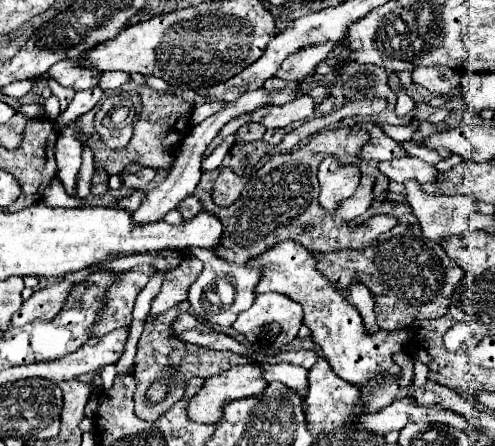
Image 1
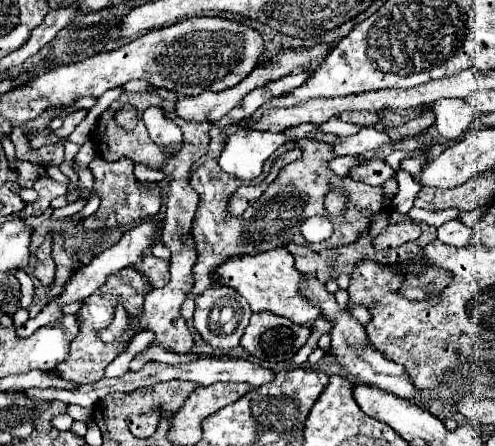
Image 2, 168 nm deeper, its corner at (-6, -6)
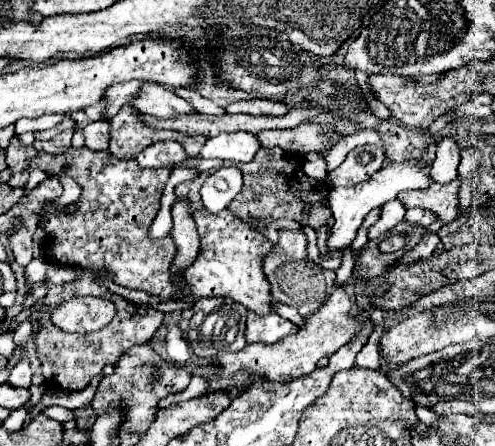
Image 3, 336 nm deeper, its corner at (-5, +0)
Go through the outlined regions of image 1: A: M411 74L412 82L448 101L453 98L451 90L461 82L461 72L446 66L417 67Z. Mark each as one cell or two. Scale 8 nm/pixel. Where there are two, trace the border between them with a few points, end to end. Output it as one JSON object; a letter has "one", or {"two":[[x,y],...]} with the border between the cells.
{"A":"one"}

